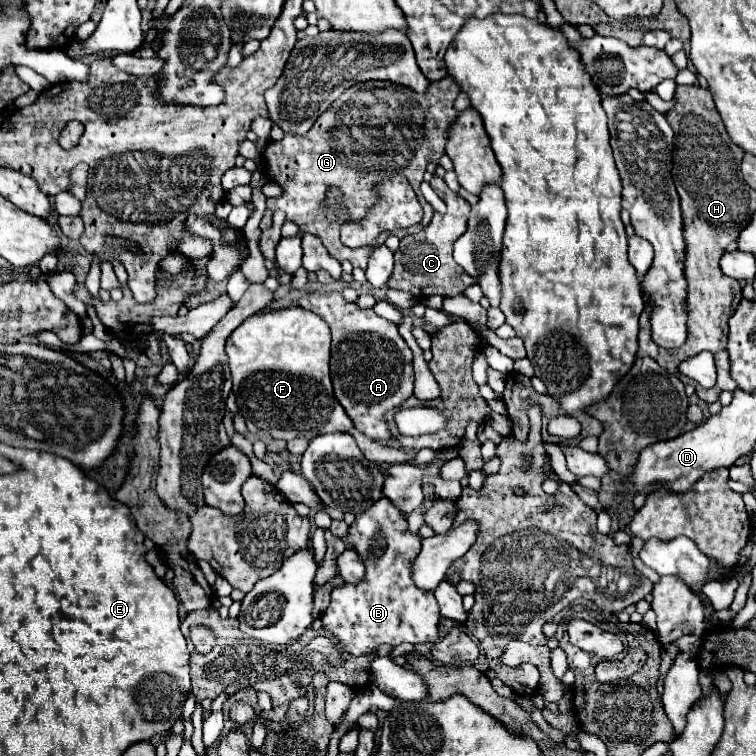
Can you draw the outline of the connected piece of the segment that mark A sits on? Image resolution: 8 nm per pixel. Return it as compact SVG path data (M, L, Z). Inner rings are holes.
M308 293L300 297L298 305L314 311L332 329L330 371L334 395L354 427L374 441L388 439L390 431L384 413L400 407L414 393L412 351L400 337L398 327L378 317L372 309L360 309L356 303L344 301L340 293Z

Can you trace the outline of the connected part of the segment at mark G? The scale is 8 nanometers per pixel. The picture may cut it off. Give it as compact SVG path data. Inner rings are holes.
M452 77L430 83L428 93L424 95L390 81L354 83L314 123L314 129L310 129L306 137L294 137L294 133L286 133L282 141L268 143L264 151L268 177L284 189L282 197L268 199L268 209L282 209L286 219L294 221L300 231L316 235L326 251L332 253L338 261L348 259L354 267L366 269L374 243L350 249L338 239L338 227L334 225L366 213L366 209L374 205L370 185L386 173L402 173L412 181L424 211L421 227L430 223L434 209L423 197L420 185L426 173L426 165L430 161L438 161L444 155L446 131L456 119L454 99L458 93L460 87ZM330 187L338 187L342 193L342 213L334 213L326 207L326 193Z

